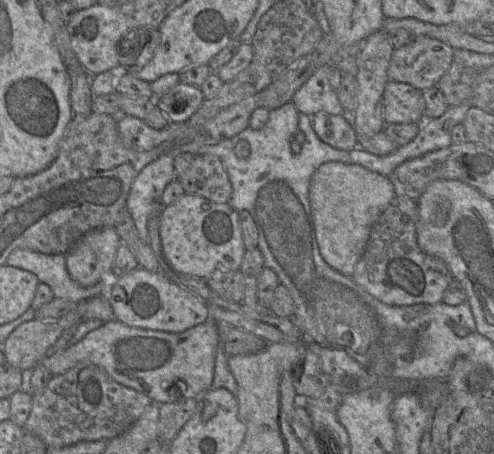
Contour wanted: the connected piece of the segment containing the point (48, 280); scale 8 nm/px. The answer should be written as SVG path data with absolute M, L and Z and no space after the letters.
M15 249L6 259L6 265L35 274L39 282L47 284L54 298L67 299L73 303L84 301L107 292L104 280L83 287L73 281L66 269L65 254L43 254L29 249Z

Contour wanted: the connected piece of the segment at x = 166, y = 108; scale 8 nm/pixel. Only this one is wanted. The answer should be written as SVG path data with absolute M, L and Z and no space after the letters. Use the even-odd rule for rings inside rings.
M177 83L172 89L155 98L155 106L169 122L186 122L200 107L204 96L199 87Z

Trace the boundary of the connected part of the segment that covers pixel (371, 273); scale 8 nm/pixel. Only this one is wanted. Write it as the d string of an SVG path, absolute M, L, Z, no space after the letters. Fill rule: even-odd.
M395 196L380 214L359 262L351 276L371 296L390 306L436 304L441 302L453 275L445 262L425 254L418 246L416 225L419 209L416 200Z

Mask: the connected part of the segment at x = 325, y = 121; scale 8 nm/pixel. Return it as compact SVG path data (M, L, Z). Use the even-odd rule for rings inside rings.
M318 112L310 116L310 122L319 139L328 145L347 152L357 146L360 147L353 127L352 116Z

